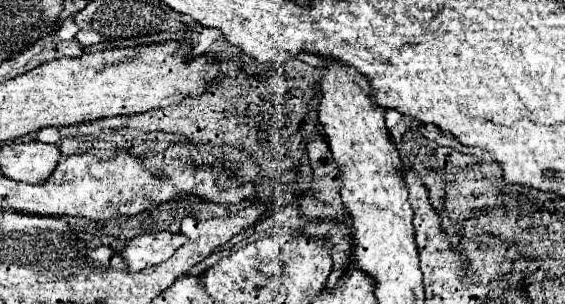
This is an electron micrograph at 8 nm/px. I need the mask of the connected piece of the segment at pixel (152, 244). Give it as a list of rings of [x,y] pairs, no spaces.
[[[155,232],[155,234],[141,234],[129,240],[127,248],[121,252],[131,272],[141,272],[167,260],[175,248],[187,242],[185,234],[171,234],[171,232]]]

